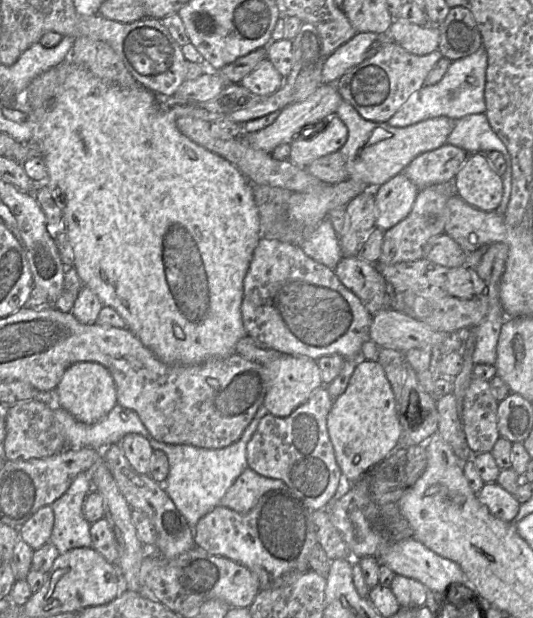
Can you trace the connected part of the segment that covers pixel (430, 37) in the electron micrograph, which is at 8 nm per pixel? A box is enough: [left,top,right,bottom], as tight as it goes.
[387,19,438,55]

